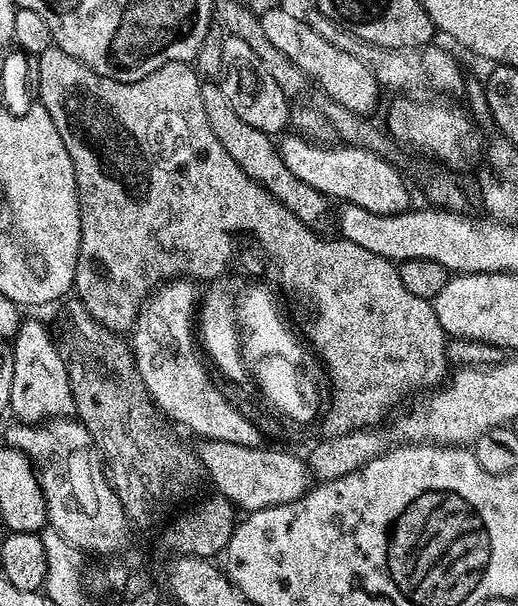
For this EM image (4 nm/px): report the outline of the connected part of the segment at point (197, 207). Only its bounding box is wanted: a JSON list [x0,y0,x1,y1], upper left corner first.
[37,44,449,435]

